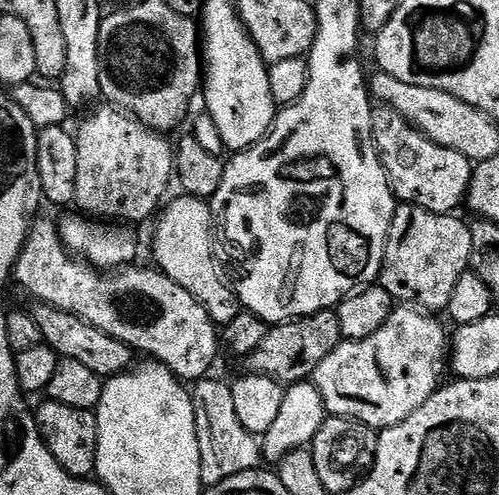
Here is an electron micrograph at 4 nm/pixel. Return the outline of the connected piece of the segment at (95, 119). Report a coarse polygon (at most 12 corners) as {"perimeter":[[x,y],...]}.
{"perimeter":[[102,105],[74,131],[74,205],[143,222],[173,182],[172,143]]}

